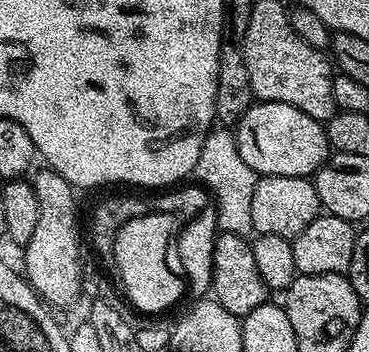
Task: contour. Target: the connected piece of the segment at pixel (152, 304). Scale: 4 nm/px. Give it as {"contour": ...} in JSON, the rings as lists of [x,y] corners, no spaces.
{"contour":[[[153,212],[131,218],[119,227],[115,235],[114,263],[117,277],[125,288],[125,297],[141,313],[161,313],[169,309],[187,293],[186,282],[180,272],[169,270],[171,246],[175,241],[175,225],[165,216],[156,217]]]}

